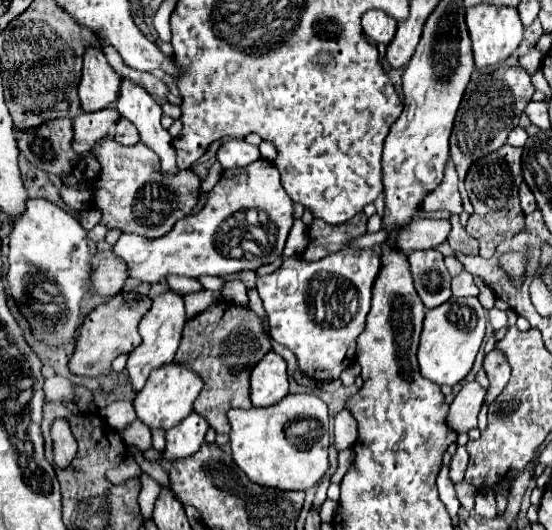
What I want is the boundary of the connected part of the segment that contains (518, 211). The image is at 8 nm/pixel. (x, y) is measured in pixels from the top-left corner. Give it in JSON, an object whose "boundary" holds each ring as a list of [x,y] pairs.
{"boundary":[[[504,144],[504,148],[476,160],[466,176],[466,190],[474,200],[474,216],[468,220],[466,232],[480,242],[480,256],[490,258],[496,246],[516,236],[524,228],[524,212],[518,202],[518,188],[522,184],[522,148]]]}

